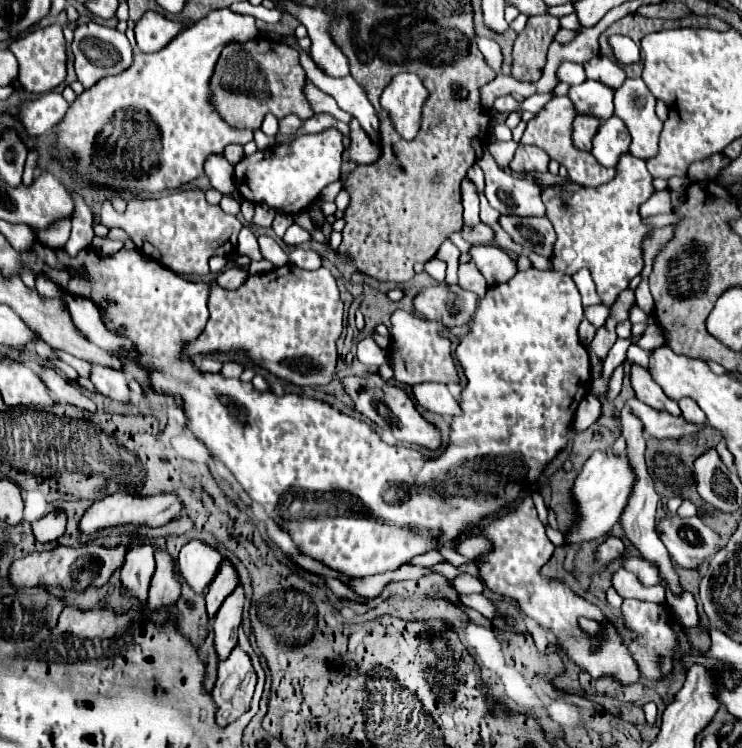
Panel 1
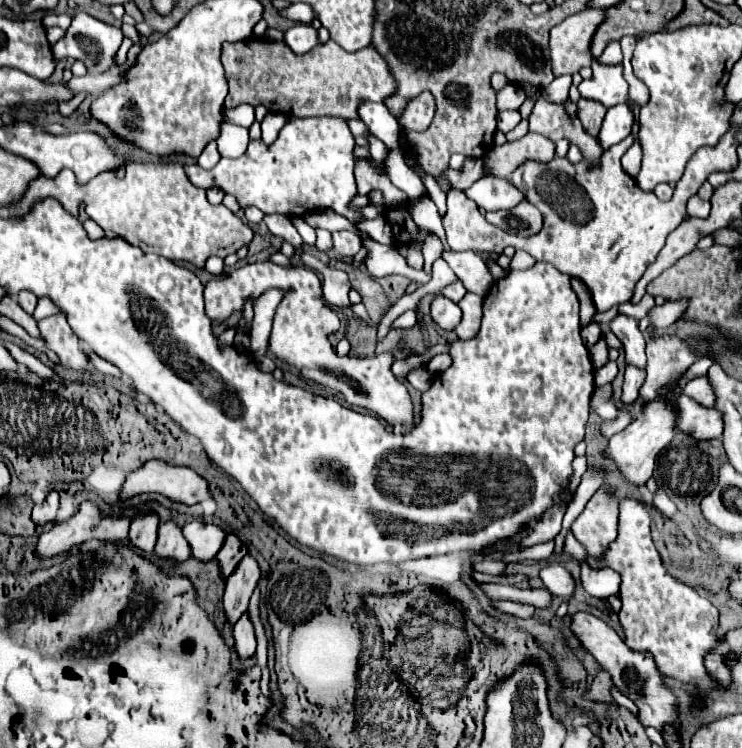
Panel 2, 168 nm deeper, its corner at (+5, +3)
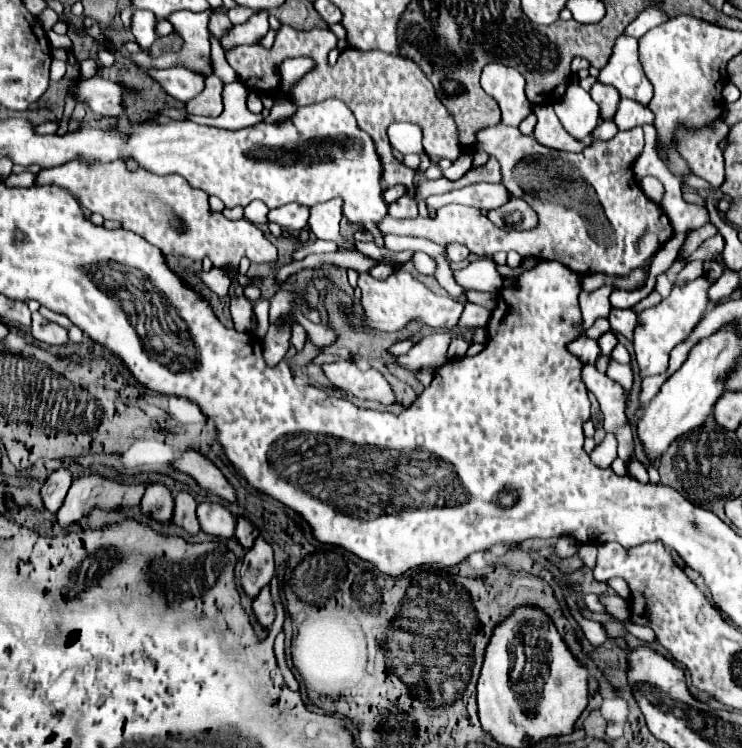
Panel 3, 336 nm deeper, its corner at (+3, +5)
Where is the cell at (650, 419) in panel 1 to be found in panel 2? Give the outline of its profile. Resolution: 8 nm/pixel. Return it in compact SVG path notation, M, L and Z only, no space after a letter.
M679 396L673 400L677 414L677 430L695 438L695 440L711 440L721 438L721 420L715 408L703 408L695 404L695 400L687 396Z

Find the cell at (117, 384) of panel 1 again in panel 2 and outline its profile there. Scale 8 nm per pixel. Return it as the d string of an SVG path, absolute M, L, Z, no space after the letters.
M57 312L55 316L41 320L39 330L41 330L43 342L61 358L63 366L77 372L93 370L85 344L69 328L67 316L63 312Z

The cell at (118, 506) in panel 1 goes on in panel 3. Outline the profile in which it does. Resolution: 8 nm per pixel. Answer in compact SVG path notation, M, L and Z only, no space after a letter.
M187 450L177 462L175 468L193 476L205 490L211 490L215 494L219 494L221 498L235 502L237 500L237 492L235 488L227 482L227 478L223 476L223 472L213 464L213 460L209 460L207 456L203 456L197 450Z

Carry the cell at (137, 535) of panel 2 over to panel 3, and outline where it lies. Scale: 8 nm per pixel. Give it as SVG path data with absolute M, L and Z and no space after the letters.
M161 482L147 484L147 492L141 500L143 514L151 514L153 518L165 522L173 516L173 506L175 506L175 498L167 486L163 486Z

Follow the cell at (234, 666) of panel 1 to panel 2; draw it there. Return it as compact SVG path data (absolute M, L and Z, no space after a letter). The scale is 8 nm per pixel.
M243 614L243 618L239 618L239 622L233 628L233 640L235 640L235 652L241 660L247 660L255 654L255 634L253 634L253 626L247 618L247 614Z

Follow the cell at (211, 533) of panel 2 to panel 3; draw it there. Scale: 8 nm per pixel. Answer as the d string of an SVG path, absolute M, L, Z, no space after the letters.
M203 502L197 508L201 530L219 538L231 538L235 534L235 516L221 504Z

